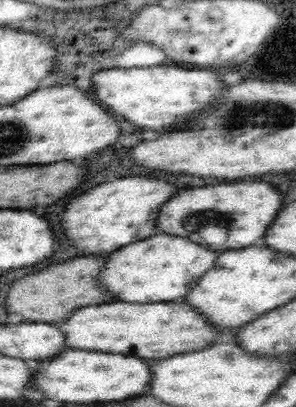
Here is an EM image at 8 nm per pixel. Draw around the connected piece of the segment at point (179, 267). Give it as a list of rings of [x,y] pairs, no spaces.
[[[156,233],[139,240],[133,244],[127,244],[125,248],[111,252],[101,268],[101,284],[111,292],[115,300],[123,300],[129,304],[155,304],[163,302],[178,301],[184,298],[185,294],[200,279],[200,276],[215,262],[219,254],[209,251],[197,244],[191,244],[183,238],[171,238],[167,234]]]

